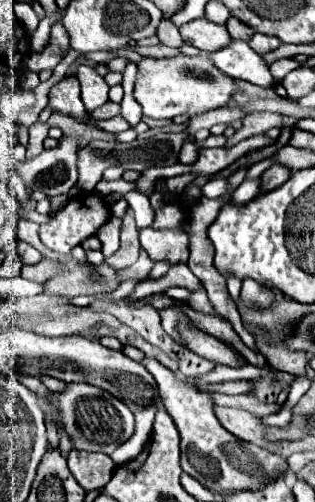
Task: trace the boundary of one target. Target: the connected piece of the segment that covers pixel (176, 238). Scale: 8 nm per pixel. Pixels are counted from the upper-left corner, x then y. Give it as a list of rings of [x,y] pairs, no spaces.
[[[140,229],[140,245],[154,261],[168,259],[170,263],[188,259],[188,235],[184,229]]]

